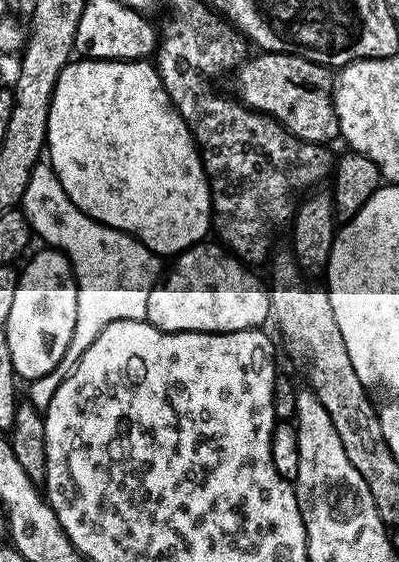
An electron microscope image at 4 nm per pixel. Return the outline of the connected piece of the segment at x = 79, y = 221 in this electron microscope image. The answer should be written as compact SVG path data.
M40 162L32 170L32 178L26 187L24 197L24 215L30 221L30 227L42 240L47 240L51 249L63 252L74 268L74 281L78 284L76 298L76 330L64 358L44 378L29 381L29 403L40 410L46 409L52 402L52 394L72 374L80 362L84 350L96 342L100 330L117 320L144 320L148 310L148 294L154 289L163 271L163 261L150 249L145 248L126 232L110 228L99 220L94 220L87 212L82 212L68 198L60 178L49 163Z

